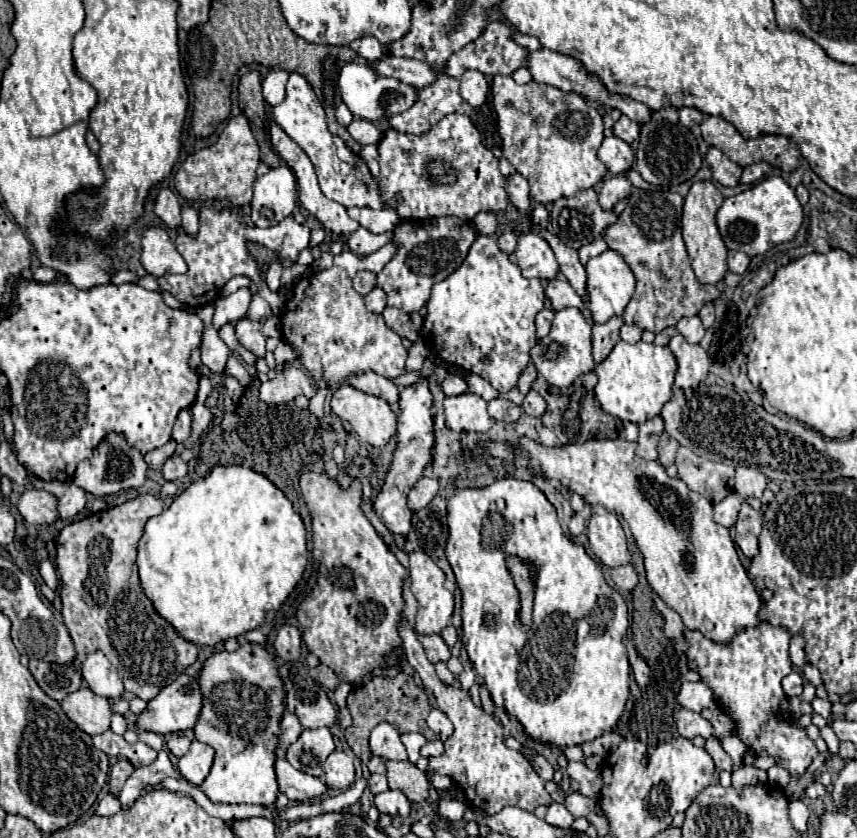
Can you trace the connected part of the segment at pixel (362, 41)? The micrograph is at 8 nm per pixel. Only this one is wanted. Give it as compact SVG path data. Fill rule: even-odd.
M365 36L365 38L359 38L351 44L351 48L367 62L377 62L381 60L381 56L387 54L387 46L381 44L377 38L373 36Z

